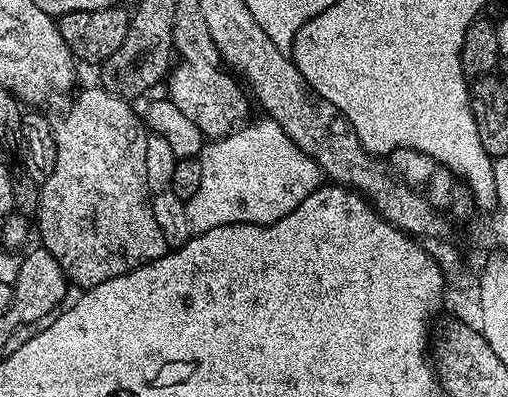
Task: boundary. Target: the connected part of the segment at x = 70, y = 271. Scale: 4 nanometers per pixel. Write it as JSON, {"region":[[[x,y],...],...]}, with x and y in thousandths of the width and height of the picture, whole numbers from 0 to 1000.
{"region":[[[201,214],[185,217],[171,219],[165,229],[150,227],[138,242],[142,249],[110,290],[102,287],[98,292],[104,355],[108,358],[108,413],[104,426],[93,438],[91,451],[83,453],[77,476],[77,529],[65,544],[67,559],[77,559],[77,592],[85,599],[79,602],[83,622],[96,637],[104,637],[104,647],[112,647],[112,668],[120,668],[120,678],[130,688],[134,705],[146,720],[150,713],[156,728],[189,723],[222,698],[238,698],[278,668],[309,657],[315,647],[329,640],[333,630],[325,597],[317,597],[317,577],[309,567],[309,547],[301,547],[297,489],[285,456],[285,365],[293,338],[291,322],[278,307],[276,292],[274,300],[266,292],[266,280],[258,272],[264,267],[252,252],[242,249],[234,239],[215,234]]]}

